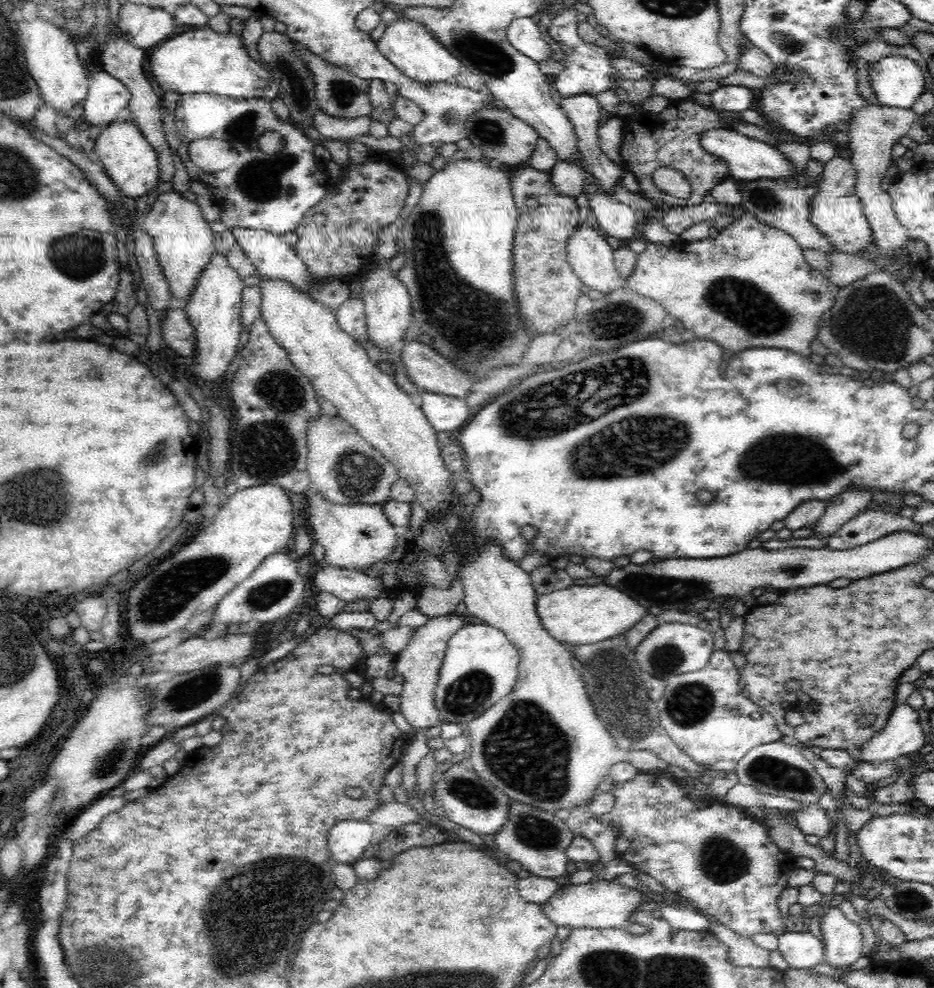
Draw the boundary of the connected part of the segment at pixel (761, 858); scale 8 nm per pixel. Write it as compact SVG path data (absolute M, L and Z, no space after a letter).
M642 771L632 780L614 781L608 792L614 796L614 806L610 812L596 815L595 819L604 826L615 828L617 856L633 870L652 876L669 894L694 905L700 913L713 916L718 923L730 927L744 938L776 932L784 924L778 898L788 887L788 874L796 866L794 857L780 850L770 839L761 820L750 817L734 805L722 805L710 798L693 800L684 793L681 783L664 777L664 773L659 771Z

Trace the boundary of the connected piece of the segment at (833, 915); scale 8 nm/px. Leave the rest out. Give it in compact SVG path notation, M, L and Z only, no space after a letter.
M833 907L821 918L820 930L824 945L824 962L834 968L846 968L863 956L864 936L858 923L844 917L840 908Z

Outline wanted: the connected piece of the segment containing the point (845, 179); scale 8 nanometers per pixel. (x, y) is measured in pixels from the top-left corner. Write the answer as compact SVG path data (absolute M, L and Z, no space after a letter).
M835 149L832 153L835 154L835 158L824 166L824 172L820 176L822 182L815 196L811 198L812 222L815 222L816 229L820 230L840 252L861 253L874 243L874 238L862 204L856 197L856 169L849 160L839 158Z

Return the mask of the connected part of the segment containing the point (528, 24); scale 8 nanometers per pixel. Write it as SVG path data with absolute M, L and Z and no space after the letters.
M530 17L512 20L507 28L507 39L518 52L537 63L551 58L552 48L542 39L538 25Z

